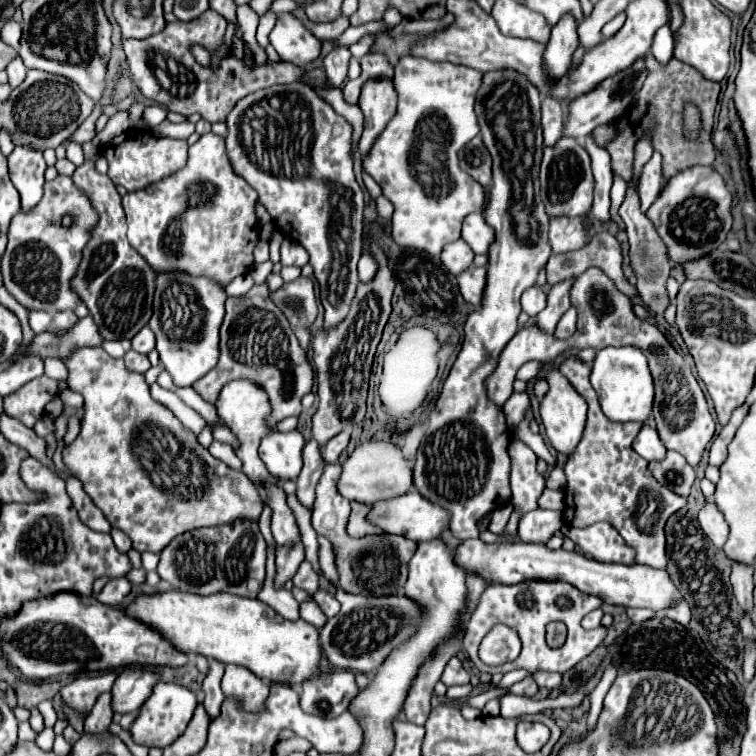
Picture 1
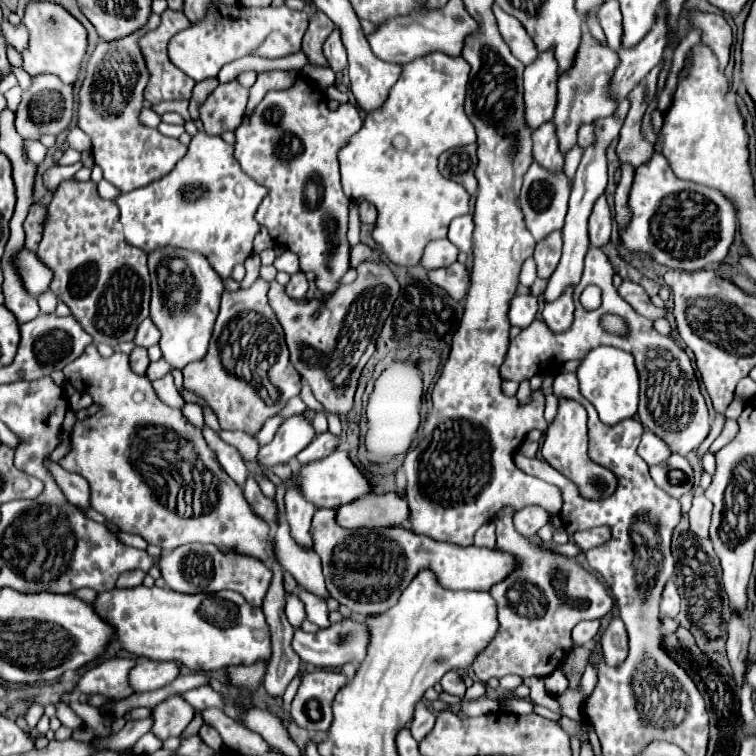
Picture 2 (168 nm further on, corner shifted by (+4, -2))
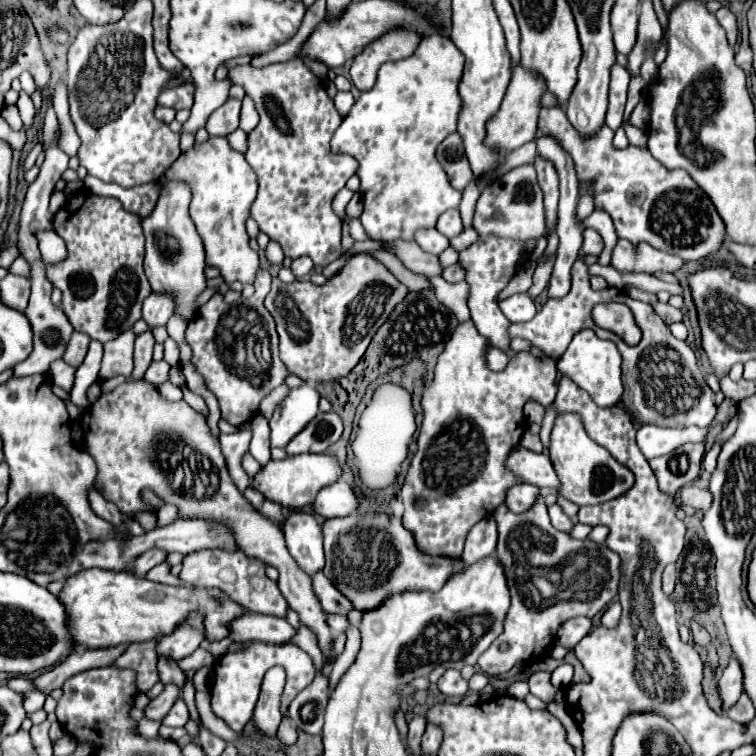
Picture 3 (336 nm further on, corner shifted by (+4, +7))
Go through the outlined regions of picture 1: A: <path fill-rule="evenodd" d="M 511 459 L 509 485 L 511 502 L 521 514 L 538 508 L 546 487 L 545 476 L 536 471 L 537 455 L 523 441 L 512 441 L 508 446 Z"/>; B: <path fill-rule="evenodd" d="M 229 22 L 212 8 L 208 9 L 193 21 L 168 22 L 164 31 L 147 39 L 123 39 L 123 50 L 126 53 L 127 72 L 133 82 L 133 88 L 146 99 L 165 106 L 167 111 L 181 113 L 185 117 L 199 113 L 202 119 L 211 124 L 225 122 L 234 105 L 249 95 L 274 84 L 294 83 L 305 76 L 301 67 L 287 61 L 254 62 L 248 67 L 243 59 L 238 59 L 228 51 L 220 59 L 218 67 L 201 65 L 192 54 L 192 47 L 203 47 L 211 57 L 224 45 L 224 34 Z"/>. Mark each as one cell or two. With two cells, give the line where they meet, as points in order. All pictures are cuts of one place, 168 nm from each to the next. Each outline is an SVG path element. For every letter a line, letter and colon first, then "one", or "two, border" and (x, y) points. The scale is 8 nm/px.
A: one
B: one

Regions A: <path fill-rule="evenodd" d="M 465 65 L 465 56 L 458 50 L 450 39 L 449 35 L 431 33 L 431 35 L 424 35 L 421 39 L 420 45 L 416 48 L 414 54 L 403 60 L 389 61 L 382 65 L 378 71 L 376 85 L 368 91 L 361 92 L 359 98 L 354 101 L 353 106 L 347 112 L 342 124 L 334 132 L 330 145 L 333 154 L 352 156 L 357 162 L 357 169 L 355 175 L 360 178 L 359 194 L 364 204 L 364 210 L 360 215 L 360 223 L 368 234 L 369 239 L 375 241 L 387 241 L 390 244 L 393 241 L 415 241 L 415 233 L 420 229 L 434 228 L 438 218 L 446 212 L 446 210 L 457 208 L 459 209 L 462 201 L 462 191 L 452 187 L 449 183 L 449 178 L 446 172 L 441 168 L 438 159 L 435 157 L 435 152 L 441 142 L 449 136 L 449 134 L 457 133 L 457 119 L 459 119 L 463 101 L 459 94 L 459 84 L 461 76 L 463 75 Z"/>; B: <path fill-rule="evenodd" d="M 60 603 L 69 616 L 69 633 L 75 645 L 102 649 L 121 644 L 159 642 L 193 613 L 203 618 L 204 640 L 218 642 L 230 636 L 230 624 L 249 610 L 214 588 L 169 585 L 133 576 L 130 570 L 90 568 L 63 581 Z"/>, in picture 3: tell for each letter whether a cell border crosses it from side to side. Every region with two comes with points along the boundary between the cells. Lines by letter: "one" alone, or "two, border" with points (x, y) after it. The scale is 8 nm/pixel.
A: one
B: one

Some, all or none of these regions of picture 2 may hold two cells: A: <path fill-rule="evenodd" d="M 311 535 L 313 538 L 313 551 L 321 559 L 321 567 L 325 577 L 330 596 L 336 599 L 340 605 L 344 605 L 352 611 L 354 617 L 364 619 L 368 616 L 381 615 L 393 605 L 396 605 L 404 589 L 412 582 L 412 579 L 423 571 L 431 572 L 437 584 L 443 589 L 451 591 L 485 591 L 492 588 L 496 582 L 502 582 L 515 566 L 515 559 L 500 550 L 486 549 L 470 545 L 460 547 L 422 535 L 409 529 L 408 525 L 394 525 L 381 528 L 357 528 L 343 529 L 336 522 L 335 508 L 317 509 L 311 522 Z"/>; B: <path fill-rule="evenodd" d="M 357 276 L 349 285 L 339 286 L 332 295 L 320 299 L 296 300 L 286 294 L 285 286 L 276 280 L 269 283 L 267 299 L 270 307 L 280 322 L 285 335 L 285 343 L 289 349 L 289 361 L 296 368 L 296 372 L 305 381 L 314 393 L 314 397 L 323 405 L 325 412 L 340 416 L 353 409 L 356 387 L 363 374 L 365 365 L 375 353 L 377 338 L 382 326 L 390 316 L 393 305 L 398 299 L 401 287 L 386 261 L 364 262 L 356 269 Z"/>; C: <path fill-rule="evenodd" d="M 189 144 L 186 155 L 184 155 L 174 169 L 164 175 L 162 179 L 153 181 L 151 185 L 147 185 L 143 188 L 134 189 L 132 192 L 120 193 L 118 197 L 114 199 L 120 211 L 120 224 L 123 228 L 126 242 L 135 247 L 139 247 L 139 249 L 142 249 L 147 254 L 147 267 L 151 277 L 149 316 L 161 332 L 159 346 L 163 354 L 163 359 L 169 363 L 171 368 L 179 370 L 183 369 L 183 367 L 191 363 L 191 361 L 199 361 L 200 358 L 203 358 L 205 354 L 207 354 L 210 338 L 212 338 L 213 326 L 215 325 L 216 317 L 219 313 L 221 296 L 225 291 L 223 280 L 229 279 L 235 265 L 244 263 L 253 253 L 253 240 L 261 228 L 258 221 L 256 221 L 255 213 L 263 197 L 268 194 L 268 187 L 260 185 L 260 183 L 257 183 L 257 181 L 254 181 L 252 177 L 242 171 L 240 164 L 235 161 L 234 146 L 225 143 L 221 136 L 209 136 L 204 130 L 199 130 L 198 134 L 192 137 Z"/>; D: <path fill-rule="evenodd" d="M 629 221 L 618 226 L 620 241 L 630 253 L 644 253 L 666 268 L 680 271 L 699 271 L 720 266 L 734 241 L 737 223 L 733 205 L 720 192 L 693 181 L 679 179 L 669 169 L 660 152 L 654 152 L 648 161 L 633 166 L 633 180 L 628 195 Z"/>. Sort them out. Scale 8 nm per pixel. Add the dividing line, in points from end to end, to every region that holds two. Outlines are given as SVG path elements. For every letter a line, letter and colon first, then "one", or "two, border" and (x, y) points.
A: one
B: one
C: two, border (147, 254), (159, 245), (175, 245), (197, 250), (222, 280)
D: one

